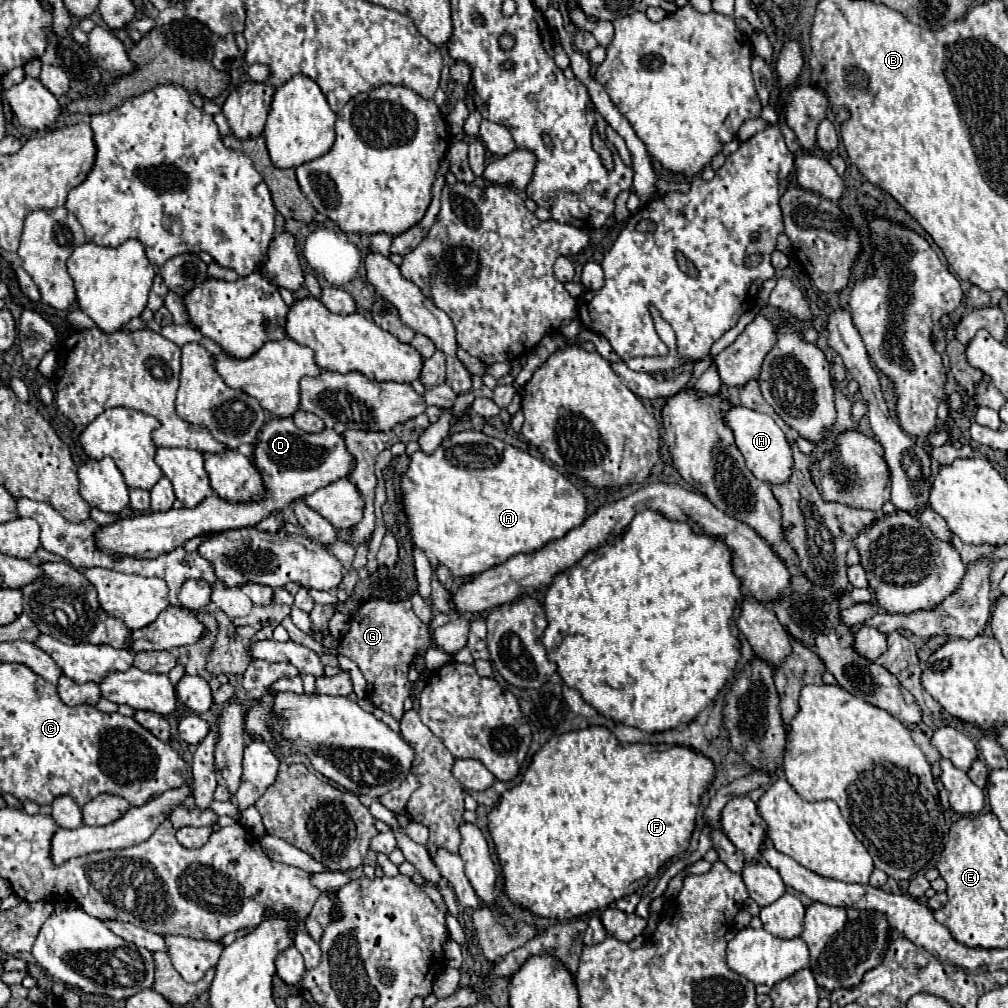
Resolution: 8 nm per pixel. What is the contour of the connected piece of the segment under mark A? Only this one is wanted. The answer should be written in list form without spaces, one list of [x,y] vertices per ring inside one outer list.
[[[459,431],[459,433],[451,433],[447,439],[443,439],[443,443],[431,453],[423,453],[421,449],[415,451],[409,459],[409,465],[407,465],[407,471],[401,475],[401,505],[403,505],[403,511],[407,515],[407,531],[409,531],[409,537],[413,541],[413,545],[417,549],[421,549],[429,563],[431,563],[431,569],[435,571],[439,565],[445,565],[455,579],[463,579],[463,577],[471,577],[471,575],[477,575],[493,565],[499,565],[503,561],[507,561],[509,557],[517,555],[517,553],[535,553],[539,551],[543,545],[547,545],[549,541],[555,541],[555,539],[561,539],[567,531],[579,527],[583,521],[585,521],[585,515],[587,515],[587,503],[585,503],[585,497],[583,493],[567,479],[563,477],[557,469],[553,469],[549,463],[521,451],[521,449],[515,449],[495,437],[487,437],[479,431]]]

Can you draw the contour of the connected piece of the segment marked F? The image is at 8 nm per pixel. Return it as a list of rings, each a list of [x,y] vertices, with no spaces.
[[[597,725],[581,729],[581,731],[571,731],[571,733],[565,733],[559,737],[551,737],[549,743],[545,743],[543,749],[535,753],[531,765],[527,767],[527,771],[523,775],[523,781],[517,787],[505,791],[501,795],[497,807],[493,807],[493,811],[487,815],[489,833],[491,833],[495,849],[497,849],[497,857],[499,857],[501,869],[503,869],[503,877],[505,877],[505,891],[507,891],[509,899],[539,917],[553,917],[559,921],[567,921],[567,919],[585,915],[589,911],[603,911],[611,903],[621,899],[623,895],[631,895],[637,889],[643,889],[649,883],[649,879],[659,873],[663,863],[667,863],[675,855],[687,851],[691,833],[695,829],[695,817],[697,817],[697,807],[699,807],[701,795],[709,791],[713,777],[715,777],[713,761],[709,757],[703,757],[703,753],[697,753],[695,749],[681,747],[681,745],[657,749],[657,747],[645,745],[645,743],[635,743],[635,745],[619,743],[617,737],[607,727],[597,727]]]

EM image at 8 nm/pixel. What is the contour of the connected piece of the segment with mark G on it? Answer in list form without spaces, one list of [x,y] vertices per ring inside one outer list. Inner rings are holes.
[[[371,599],[363,603],[359,611],[353,615],[351,629],[341,639],[339,649],[325,649],[311,635],[297,629],[291,617],[285,617],[281,625],[289,631],[291,641],[313,649],[317,655],[321,655],[323,651],[329,651],[333,655],[343,653],[351,661],[355,661],[367,679],[367,695],[373,701],[373,705],[393,715],[395,719],[403,717],[403,701],[409,697],[409,689],[411,689],[411,683],[407,679],[409,665],[415,659],[415,655],[423,655],[431,645],[429,627],[413,613],[409,599],[407,603],[405,601],[395,603],[395,601],[385,601],[385,599]]]

